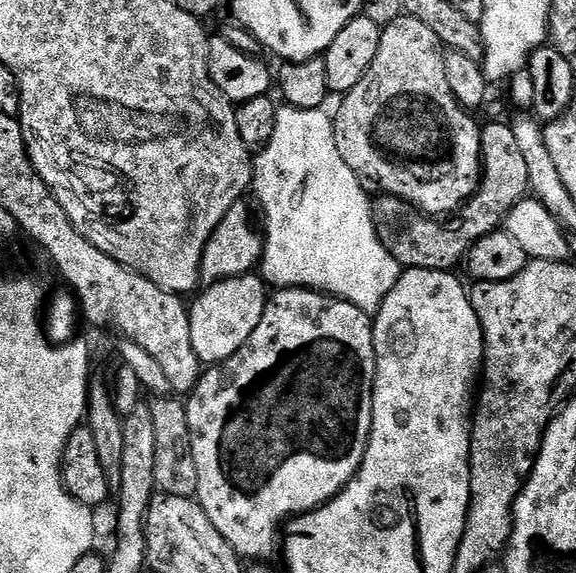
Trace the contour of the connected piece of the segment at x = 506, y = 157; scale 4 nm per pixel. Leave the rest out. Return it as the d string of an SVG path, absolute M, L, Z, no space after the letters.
M510 122L486 123L481 127L481 178L470 199L447 218L424 215L406 199L390 193L380 194L371 204L371 217L377 237L399 262L400 268L451 271L464 262L467 251L478 239L500 230L507 214L529 191L529 169L513 137Z

